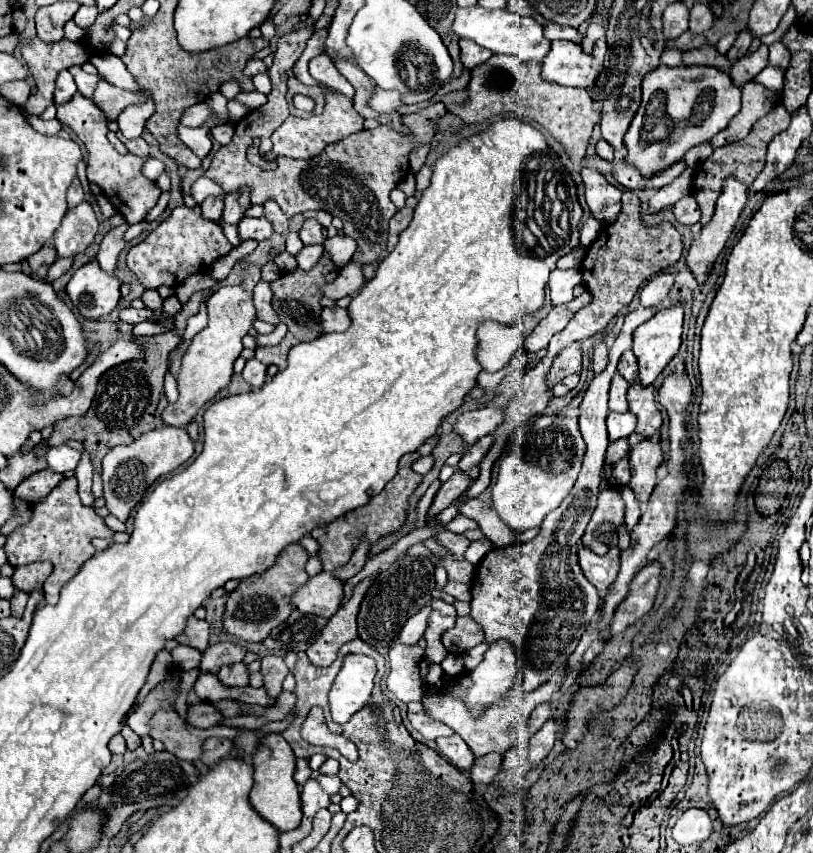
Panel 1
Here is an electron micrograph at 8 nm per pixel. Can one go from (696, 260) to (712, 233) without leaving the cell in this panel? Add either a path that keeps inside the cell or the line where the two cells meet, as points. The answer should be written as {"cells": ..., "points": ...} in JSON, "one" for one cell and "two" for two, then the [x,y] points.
{"cells":"one","points":[[702,247]]}

